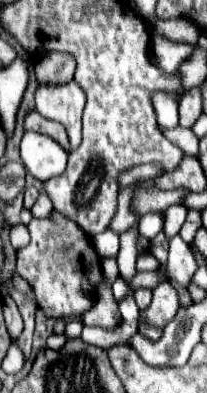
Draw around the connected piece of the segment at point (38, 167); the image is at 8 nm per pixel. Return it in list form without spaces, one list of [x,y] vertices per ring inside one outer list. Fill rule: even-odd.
[[[34,131],[24,133],[20,143],[20,157],[26,169],[42,183],[62,175],[68,163],[68,153],[56,141]]]

